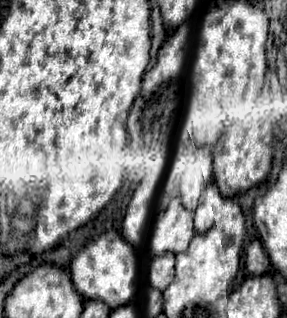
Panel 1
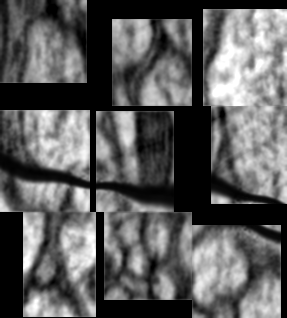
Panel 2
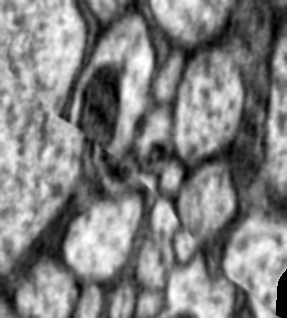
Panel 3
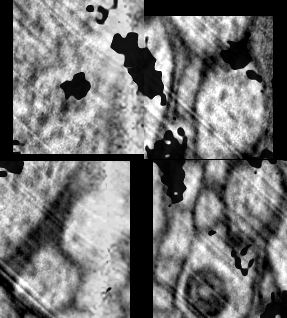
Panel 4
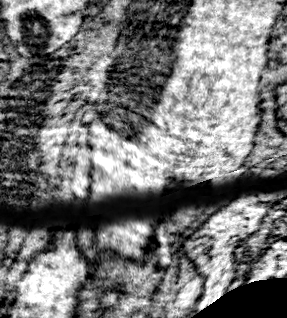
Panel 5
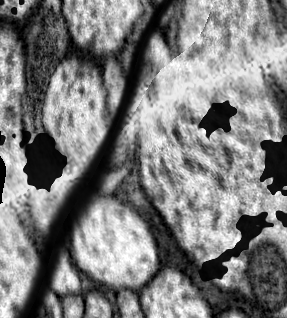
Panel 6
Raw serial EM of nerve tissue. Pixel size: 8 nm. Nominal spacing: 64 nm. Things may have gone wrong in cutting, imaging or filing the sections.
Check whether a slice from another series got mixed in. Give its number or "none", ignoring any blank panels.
5

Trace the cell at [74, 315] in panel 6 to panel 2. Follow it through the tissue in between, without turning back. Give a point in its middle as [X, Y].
[128, 230]

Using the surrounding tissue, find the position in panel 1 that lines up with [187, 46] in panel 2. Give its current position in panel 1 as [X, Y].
[180, 14]

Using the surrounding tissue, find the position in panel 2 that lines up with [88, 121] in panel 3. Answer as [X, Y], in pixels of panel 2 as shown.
[162, 162]

